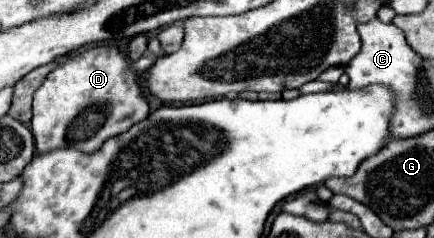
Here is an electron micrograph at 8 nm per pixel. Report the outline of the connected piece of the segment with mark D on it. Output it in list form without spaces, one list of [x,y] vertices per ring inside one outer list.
[[[96,46],[84,52],[78,52],[76,56],[60,56],[56,58],[58,66],[48,74],[40,90],[34,94],[34,118],[32,118],[32,134],[36,140],[36,150],[54,150],[54,148],[80,148],[84,152],[98,150],[104,140],[126,132],[132,124],[144,120],[150,112],[148,98],[142,92],[140,86],[140,74],[132,72],[132,60],[120,52],[116,46]]]

